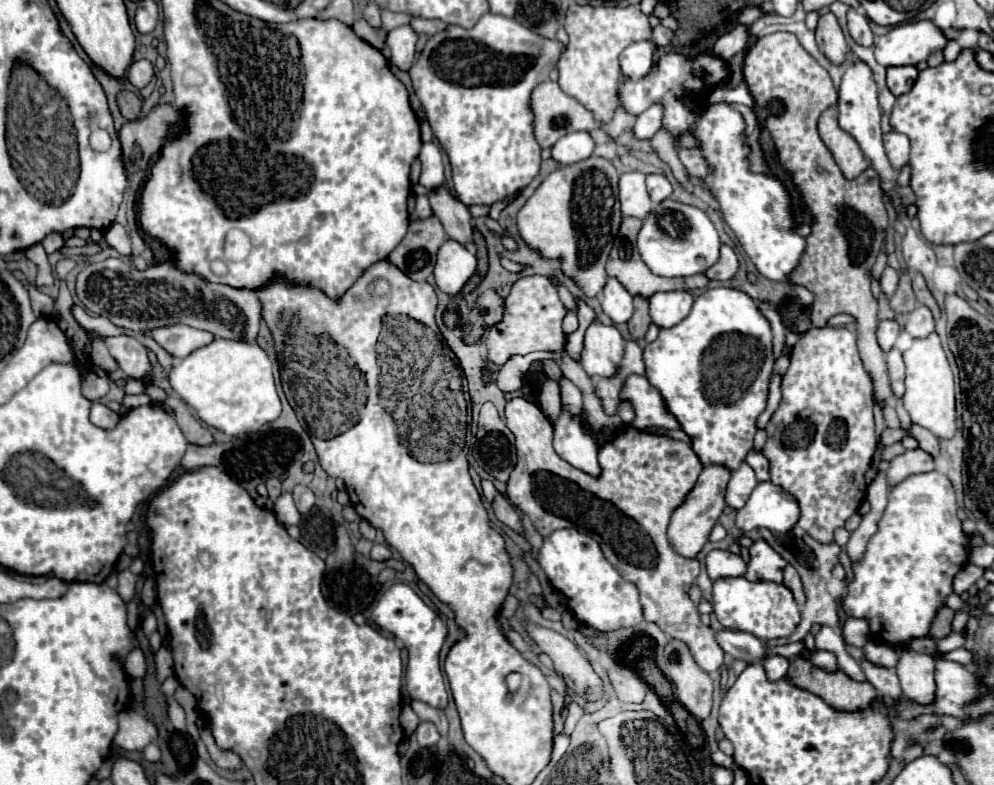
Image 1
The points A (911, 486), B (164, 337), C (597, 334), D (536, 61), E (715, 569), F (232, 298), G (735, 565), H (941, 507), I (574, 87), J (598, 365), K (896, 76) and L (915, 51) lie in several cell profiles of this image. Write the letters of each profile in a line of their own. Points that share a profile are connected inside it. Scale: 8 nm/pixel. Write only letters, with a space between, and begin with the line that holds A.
A H
B
C J
D
E G
F
I
K
L

